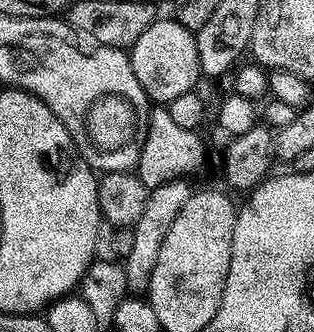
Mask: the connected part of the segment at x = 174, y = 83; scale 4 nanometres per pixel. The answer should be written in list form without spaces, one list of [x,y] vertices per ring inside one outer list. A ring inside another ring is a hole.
[[[157,17],[156,22],[150,24],[150,28],[146,28],[146,32],[142,32],[142,36],[138,36],[136,43],[130,47],[130,57],[134,76],[138,76],[138,84],[144,89],[145,96],[156,104],[167,104],[174,100],[174,96],[193,93],[197,89],[196,81],[201,81],[202,78],[195,33],[171,17]]]

